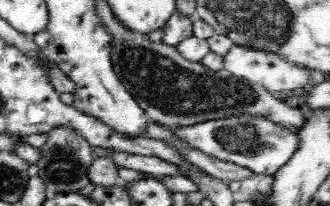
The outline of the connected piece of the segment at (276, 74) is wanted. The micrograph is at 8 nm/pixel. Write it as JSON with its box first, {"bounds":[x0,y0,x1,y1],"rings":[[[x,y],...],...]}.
{"bounds":[223,45,312,91],"rings":[[[233,45],[223,56],[223,69],[236,78],[251,80],[267,91],[294,90],[312,82],[309,68],[298,68],[277,54],[258,52],[251,48]]]}

